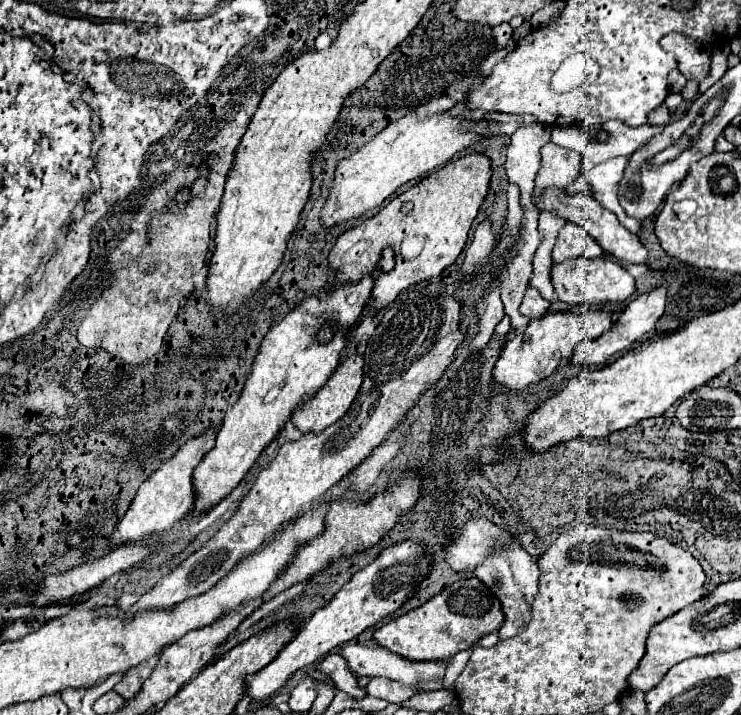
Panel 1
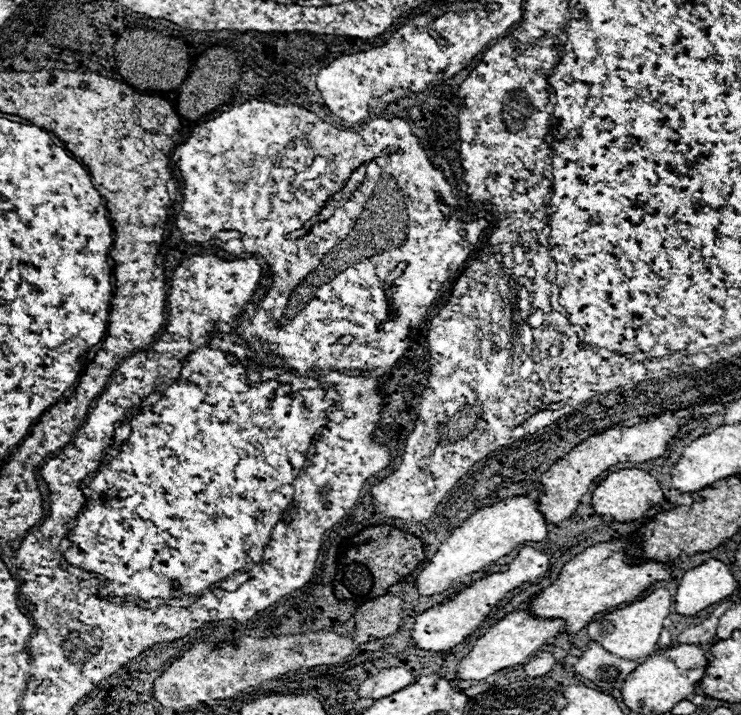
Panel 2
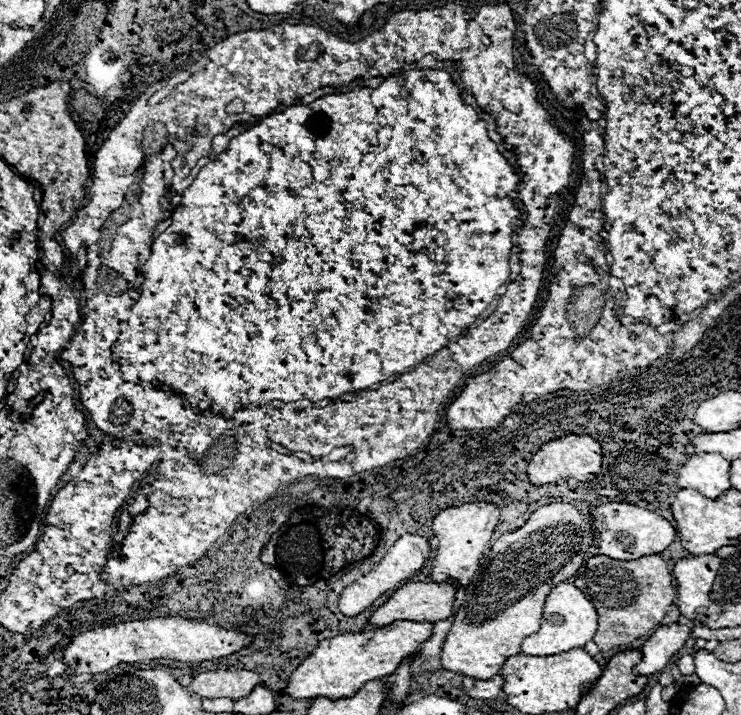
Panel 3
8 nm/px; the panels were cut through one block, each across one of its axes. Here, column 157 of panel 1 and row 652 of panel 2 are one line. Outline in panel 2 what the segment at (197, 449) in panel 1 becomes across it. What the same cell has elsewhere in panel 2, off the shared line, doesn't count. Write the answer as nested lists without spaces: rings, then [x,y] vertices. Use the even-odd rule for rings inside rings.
[[[528,608],[510,612],[498,624],[488,628],[486,634],[482,638],[478,638],[472,652],[466,658],[462,658],[462,662],[458,666],[458,678],[460,680],[484,680],[502,668],[524,664],[532,656],[532,652],[542,648],[546,644],[546,640],[562,634],[564,628],[566,628],[564,620],[534,618]]]

